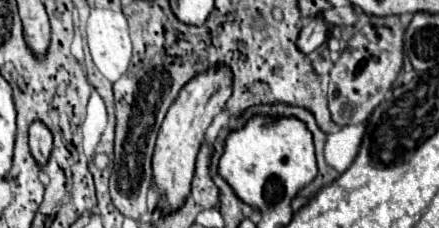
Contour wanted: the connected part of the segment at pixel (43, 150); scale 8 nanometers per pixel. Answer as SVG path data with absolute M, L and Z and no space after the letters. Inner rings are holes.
M33 122L29 128L29 150L39 166L47 164L51 148L53 148L51 132L41 122Z

